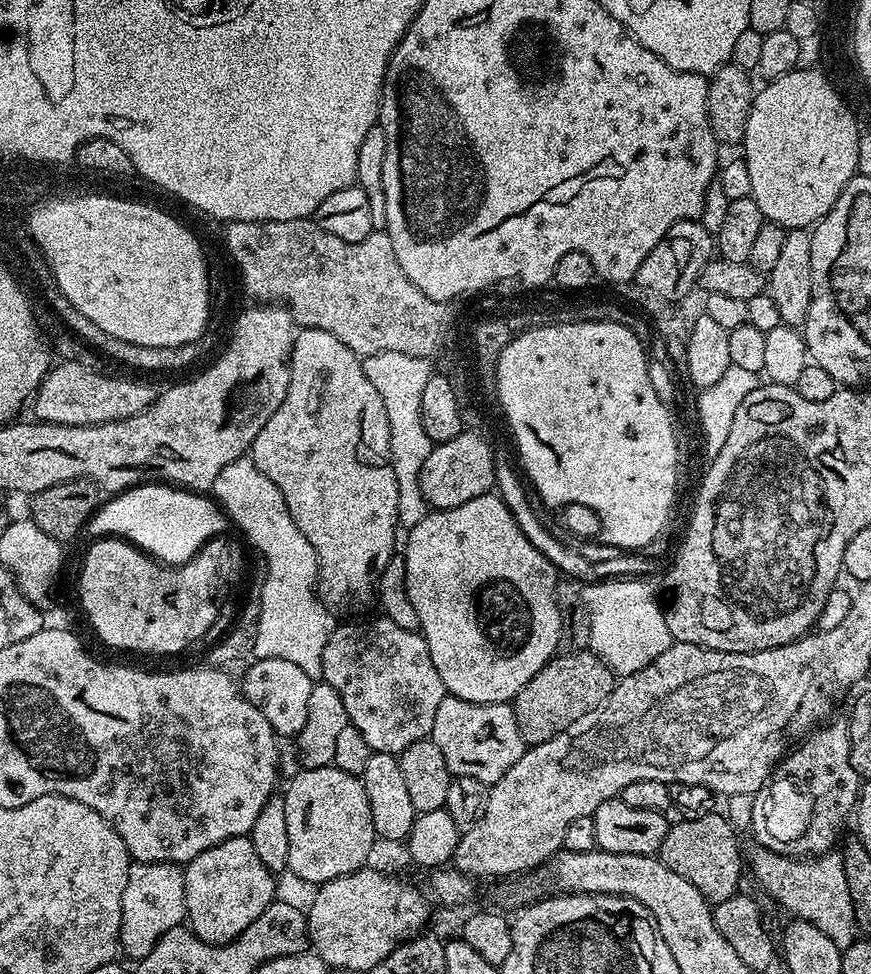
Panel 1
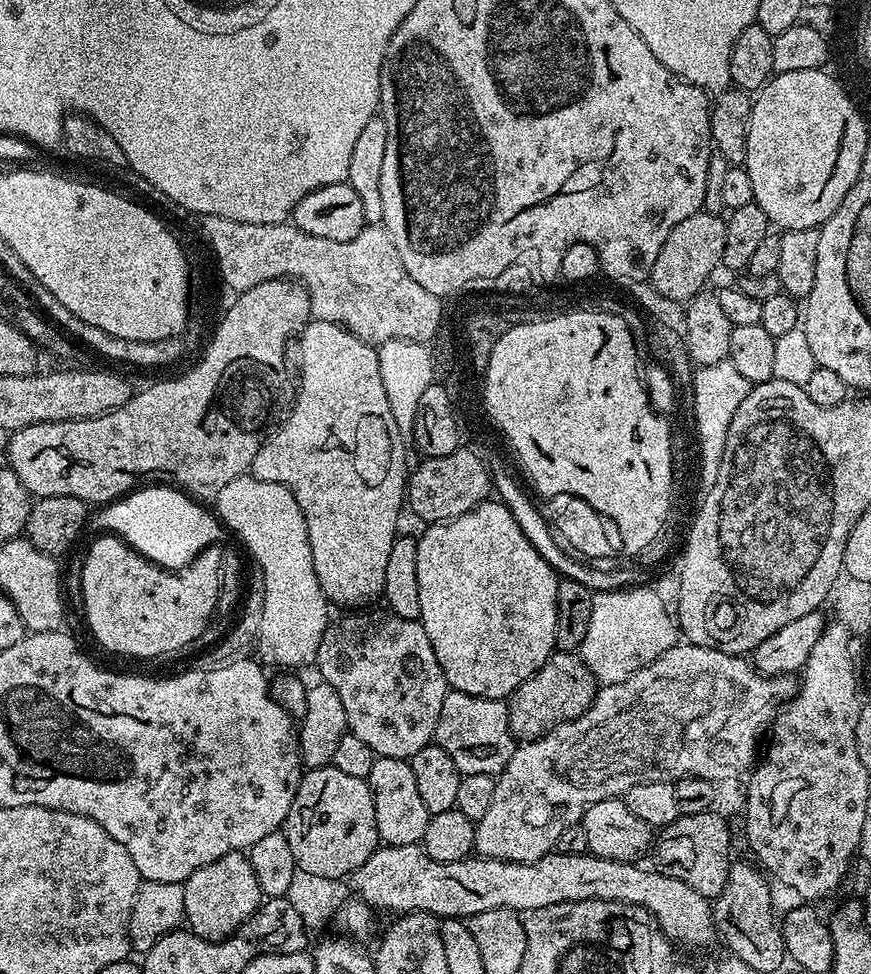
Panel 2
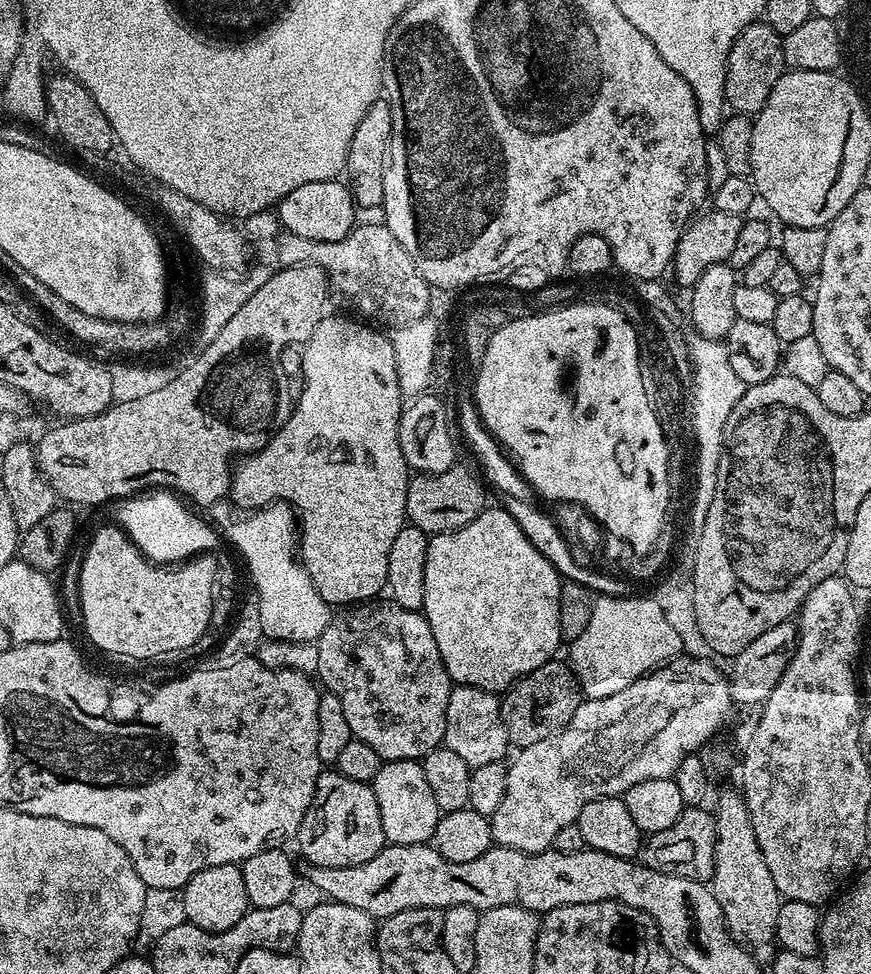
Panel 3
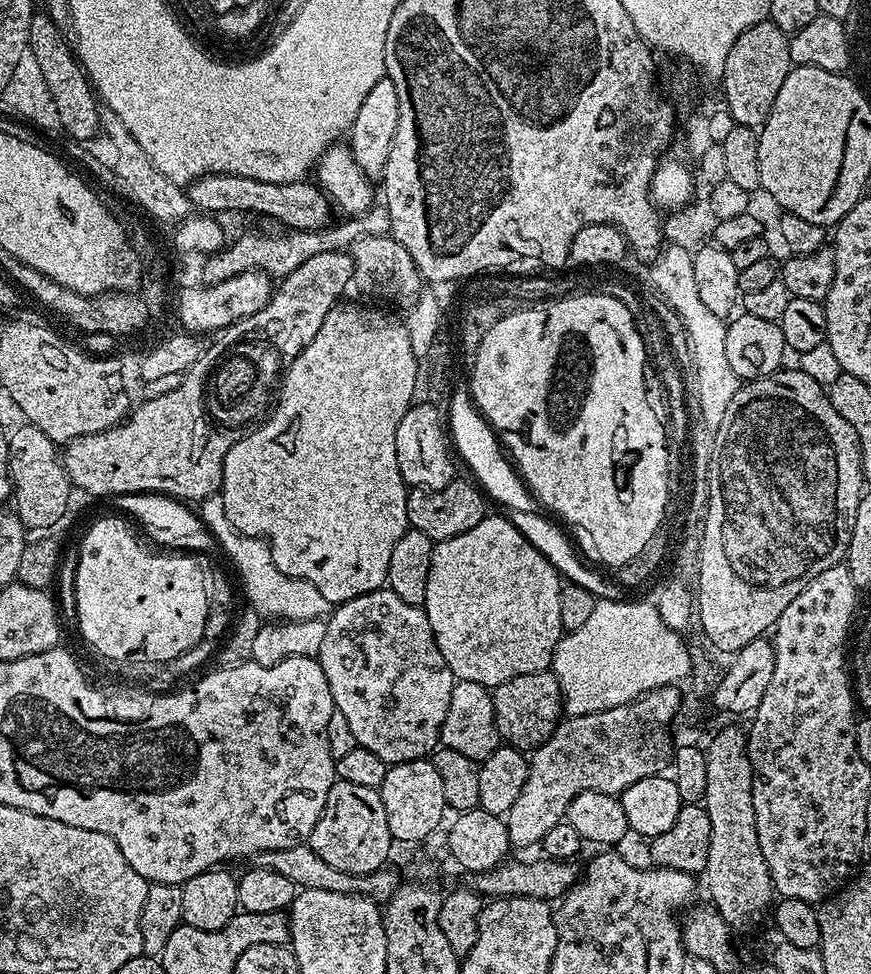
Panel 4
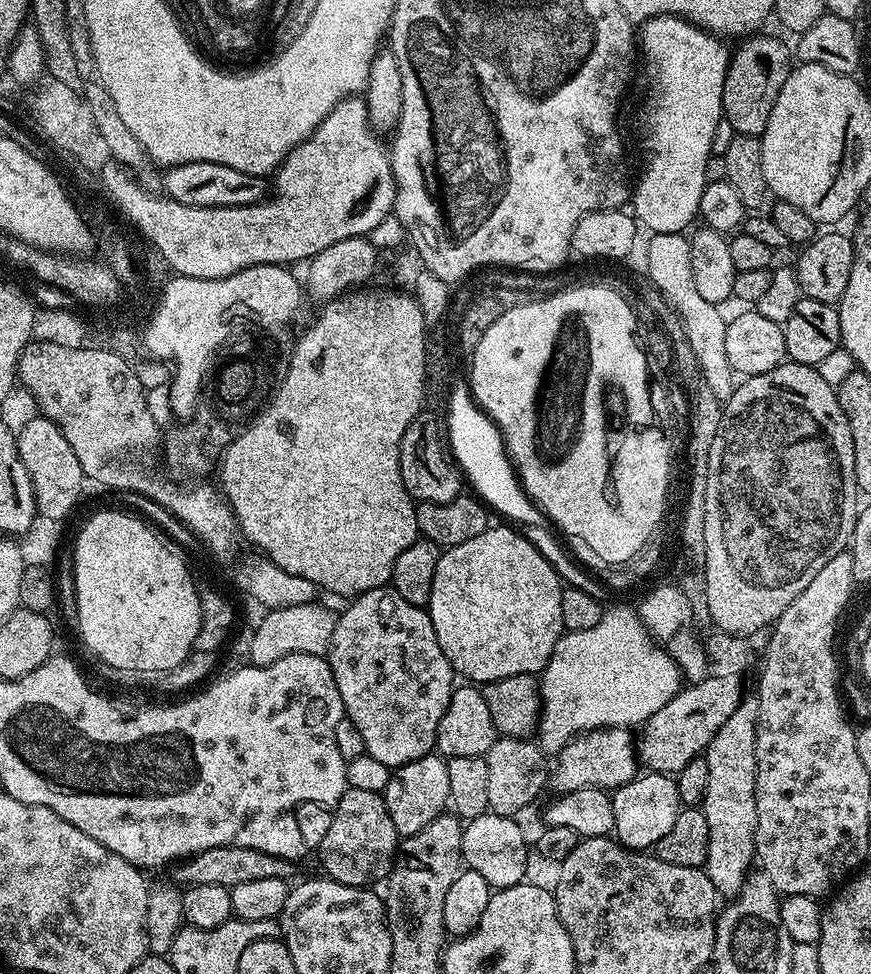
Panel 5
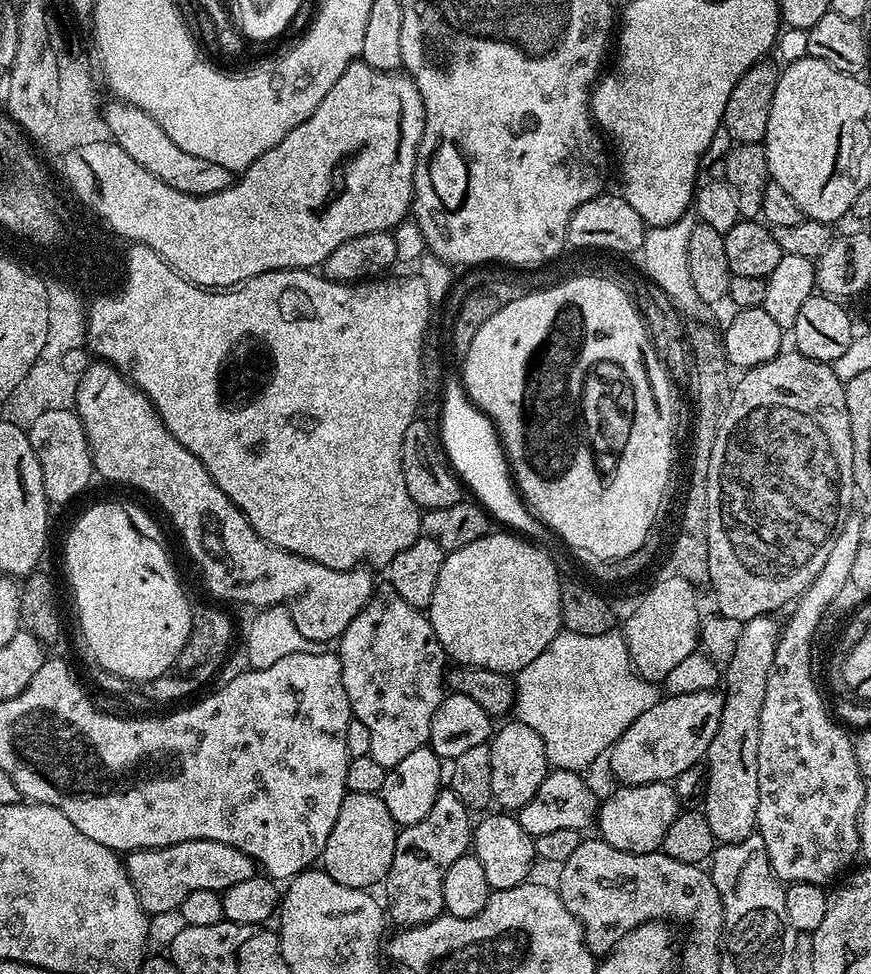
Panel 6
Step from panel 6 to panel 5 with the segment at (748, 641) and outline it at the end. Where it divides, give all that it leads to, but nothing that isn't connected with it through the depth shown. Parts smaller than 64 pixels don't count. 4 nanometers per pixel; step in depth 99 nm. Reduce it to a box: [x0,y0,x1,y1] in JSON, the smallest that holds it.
[702,694,758,898]

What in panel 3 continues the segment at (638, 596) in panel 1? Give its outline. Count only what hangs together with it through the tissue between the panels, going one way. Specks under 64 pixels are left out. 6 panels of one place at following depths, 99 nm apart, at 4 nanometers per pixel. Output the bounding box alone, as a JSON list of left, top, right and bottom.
[570,596,681,700]

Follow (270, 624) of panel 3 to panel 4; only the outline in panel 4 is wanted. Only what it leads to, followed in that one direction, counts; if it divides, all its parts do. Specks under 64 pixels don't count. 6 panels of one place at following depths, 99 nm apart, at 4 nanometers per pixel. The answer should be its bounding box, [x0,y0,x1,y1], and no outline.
[198,494,330,622]

